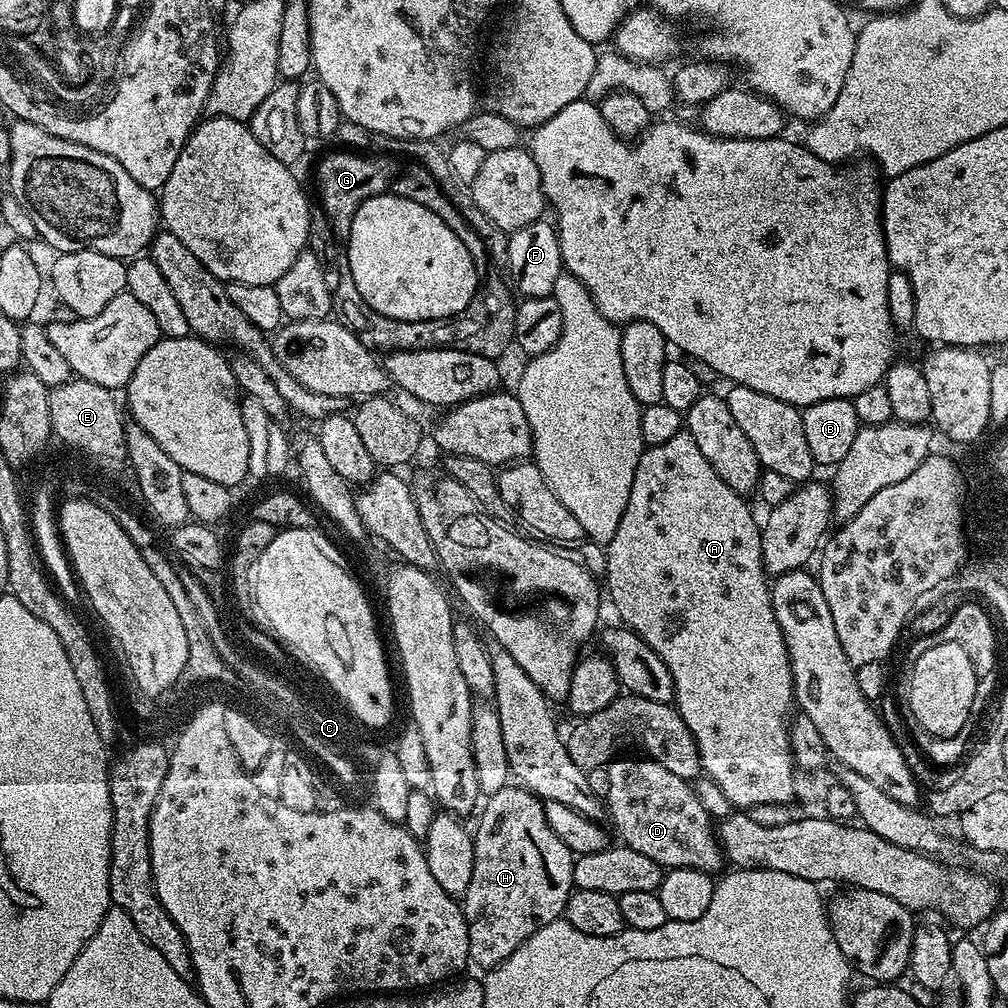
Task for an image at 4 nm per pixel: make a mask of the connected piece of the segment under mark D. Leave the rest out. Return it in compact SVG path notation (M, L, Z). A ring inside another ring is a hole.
M616 758L607 765L610 774L610 794L606 799L606 812L612 816L611 827L621 836L623 847L638 850L638 854L646 854L653 862L658 862L663 868L693 868L709 874L716 874L720 867L725 867L726 857L723 848L718 843L717 833L714 831L714 820L708 813L706 805L700 801L689 781L666 770L656 760L641 758L642 760L621 760Z

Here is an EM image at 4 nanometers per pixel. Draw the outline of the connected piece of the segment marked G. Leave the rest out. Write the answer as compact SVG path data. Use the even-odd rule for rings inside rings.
M332 152L328 155L326 155L318 164L318 168L314 170L314 176L316 172L316 180L318 182L318 192L320 194L320 202L322 204L322 208L327 216L327 218L330 220L332 224L332 228L335 232L335 234L340 237L340 240L346 240L350 234L350 226L353 224L353 218L354 214L358 210L358 206L362 204L362 202L368 200L372 196L378 196L383 192L389 191L389 188L395 183L396 177L399 175L399 169L400 164L397 163L394 159L388 157L388 156L378 156L376 158L372 156L364 156L362 154L356 154L354 152Z

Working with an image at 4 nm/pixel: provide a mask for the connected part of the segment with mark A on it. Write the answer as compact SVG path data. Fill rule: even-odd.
M681 430L678 434L674 434L674 438L667 439L661 444L654 444L645 447L642 458L638 462L638 470L634 470L634 486L630 486L630 498L626 502L626 510L622 510L622 522L618 522L618 530L614 530L614 538L606 546L608 561L606 562L606 570L604 576L608 580L608 588L606 584L606 596L612 599L612 604L616 607L616 612L621 616L624 627L633 630L644 640L650 650L658 654L662 662L666 664L666 668L670 670L670 677L673 679L675 694L674 707L680 712L680 716L686 726L689 727L690 734L693 735L694 742L697 743L698 754L700 755L700 767L703 773L709 776L714 783L720 787L720 792L726 799L732 803L731 807L736 810L756 810L752 808L760 808L763 804L788 804L792 800L792 795L796 792L796 774L798 768L794 763L792 756L792 739L788 736L788 726L790 717L794 712L794 693L792 690L792 671L790 670L790 658L786 650L786 642L782 638L782 630L778 626L778 618L774 618L774 606L772 605L772 589L770 587L769 577L764 571L764 551L762 550L762 542L760 541L761 525L758 520L752 517L752 508L747 504L745 497L739 492L730 490L730 486L726 486L726 482L722 482L722 478L718 478L718 474L714 470L714 466L710 466L710 462L706 462L706 458L702 455L702 450L698 450L698 442L694 442L694 438L686 430Z

